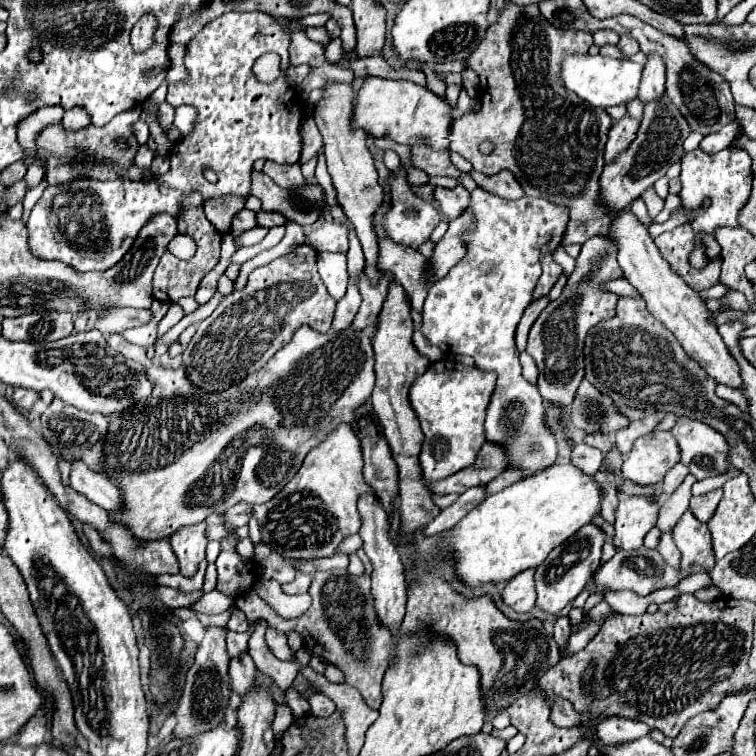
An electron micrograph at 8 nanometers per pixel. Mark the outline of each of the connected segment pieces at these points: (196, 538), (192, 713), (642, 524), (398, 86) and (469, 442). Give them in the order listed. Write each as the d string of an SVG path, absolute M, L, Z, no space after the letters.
M195 524L177 530L171 536L171 546L179 558L179 568L183 576L193 576L199 570L199 564L205 560L205 524Z
M209 626L205 638L199 642L195 662L187 672L183 694L173 710L177 718L177 726L173 728L173 738L199 736L207 730L213 730L225 720L225 710L231 696L231 688L229 688L231 676L229 676L229 656L225 648L225 636L227 636L227 628Z
M629 496L619 502L619 514L615 514L615 538L613 544L621 550L641 548L645 534L657 524L659 500L655 496Z
M369 76L365 78L357 98L355 98L355 114L353 126L363 128L369 136L381 138L389 136L399 144L413 146L415 142L423 142L433 150L445 152L449 150L449 134L453 122L453 108L441 96L429 92L427 88L405 82L405 80L385 80Z
M453 358L437 360L421 378L413 382L409 400L421 420L421 430L425 434L419 460L423 478L427 482L439 482L475 462L477 452L485 442L483 422L495 382L495 372L481 372L475 366L463 366Z

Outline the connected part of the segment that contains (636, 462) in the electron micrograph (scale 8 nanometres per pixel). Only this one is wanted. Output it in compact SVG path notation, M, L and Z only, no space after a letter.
M649 432L635 440L621 474L637 484L657 484L679 462L679 444L671 432Z

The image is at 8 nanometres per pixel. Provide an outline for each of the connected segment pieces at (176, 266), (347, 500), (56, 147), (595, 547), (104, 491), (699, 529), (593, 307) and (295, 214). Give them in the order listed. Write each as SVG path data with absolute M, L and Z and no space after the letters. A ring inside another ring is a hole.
M194 192L185 198L181 204L185 209L183 214L191 214L191 238L195 238L195 242L197 242L197 252L191 260L177 259L170 251L165 251L162 255L153 276L153 296L161 302L177 302L183 296L195 296L195 290L197 290L201 278L219 262L221 234L207 220L201 195Z
M339 424L319 446L315 446L295 478L267 504L251 506L238 503L223 512L223 526L227 530L247 525L253 515L261 528L265 528L265 544L275 548L273 552L283 558L323 558L331 556L339 542L359 532L361 518L357 512L357 498L371 488L363 480L363 452L361 442L351 424ZM331 514L331 516L319 516Z
M136 106L131 110L115 116L107 126L87 126L81 130L65 130L61 122L51 124L39 132L35 140L35 158L43 160L45 180L49 186L61 186L67 182L75 182L75 178L95 178L95 180L111 180L111 178L127 178L127 170L133 164L133 158L139 150L139 142L131 130L133 123L140 119L142 107ZM123 136L129 142L129 150L121 150L115 144L115 138Z
M589 522L579 530L579 534L573 534L567 542L555 548L541 566L537 566L535 586L537 586L537 606L541 610L549 614L557 614L587 586L589 578L595 574L595 570L601 564L603 542L605 542L603 530L593 522Z
M79 460L71 464L71 488L111 514L123 504L123 492L105 474L91 472Z
M689 510L681 516L681 520L673 526L673 540L683 554L681 573L687 577L689 568L693 564L711 570L715 566L713 550L711 550L711 534L705 522L699 522Z
M589 238L581 246L581 254L577 256L575 270L571 272L563 294L559 300L549 302L549 306L539 314L535 324L529 332L527 352L533 356L537 368L539 368L539 380L537 388L543 400L569 406L575 398L575 390L579 388L579 382L585 376L585 362L583 362L583 342L587 332L597 324L605 322L615 316L615 304L617 294L607 292L603 284L609 280L623 278L623 272L617 264L617 252L615 242L611 238Z
M253 172L253 180L251 180L251 194L261 200L261 208L265 212L279 212L287 220L297 222L299 226L311 226L319 220L319 190L323 188L317 182L311 182L307 186L297 186L297 190L283 190L261 172Z

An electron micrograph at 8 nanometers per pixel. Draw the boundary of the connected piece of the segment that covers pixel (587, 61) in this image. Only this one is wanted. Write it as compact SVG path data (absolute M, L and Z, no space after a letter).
M601 54L597 56L569 56L563 62L563 82L565 86L575 92L579 98L589 102L597 108L627 104L633 98L637 98L639 82L641 82L643 66L631 62L631 60L615 60L605 58Z

